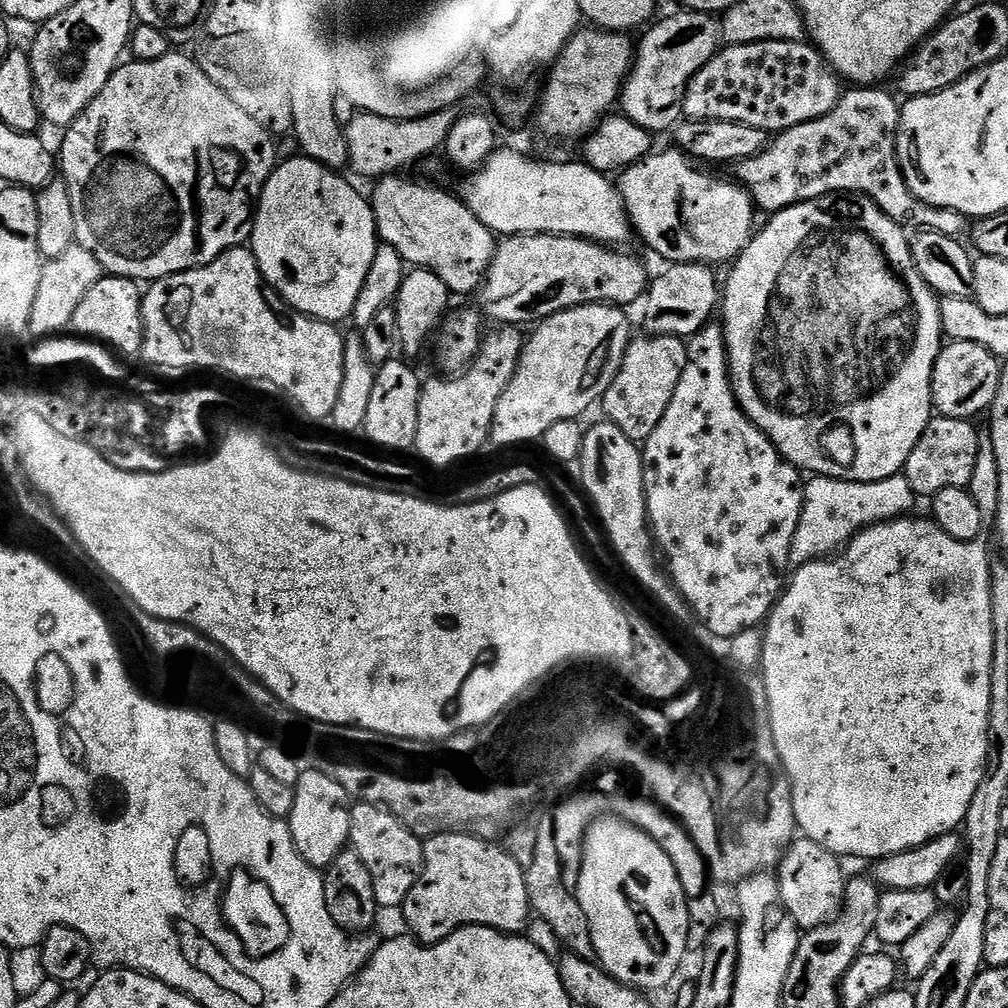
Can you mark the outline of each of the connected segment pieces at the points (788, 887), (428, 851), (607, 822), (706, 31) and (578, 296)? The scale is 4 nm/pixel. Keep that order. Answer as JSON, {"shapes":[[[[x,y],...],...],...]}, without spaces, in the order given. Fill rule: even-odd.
{"shapes":[[[[797,838],[784,851],[778,865],[780,893],[786,910],[794,918],[796,927],[801,930],[817,928],[833,920],[844,904],[846,875],[841,857],[830,850],[818,846],[818,842],[807,838]]],[[[453,832],[427,837],[424,840],[424,869],[402,906],[403,912],[404,920],[413,932],[409,933],[425,946],[437,944],[466,926],[486,926],[509,934],[523,933],[528,916],[530,920],[530,909],[521,861],[512,857],[499,843],[490,840]]],[[[603,816],[593,819],[584,833],[582,866],[574,891],[582,906],[582,914],[586,914],[586,922],[590,922],[593,948],[600,967],[628,988],[638,988],[645,994],[651,994],[672,983],[679,963],[689,951],[690,897],[684,892],[670,855],[650,834],[616,816]]],[[[683,11],[676,12],[665,20],[657,19],[643,33],[645,36],[635,45],[632,70],[624,82],[624,90],[618,101],[623,115],[627,116],[630,122],[653,134],[664,132],[667,128],[668,131],[675,129],[680,123],[681,105],[688,83],[722,47],[722,33],[715,15]]],[[[510,236],[497,243],[488,273],[478,289],[478,308],[489,321],[497,320],[497,325],[532,326],[583,304],[629,306],[647,293],[649,283],[647,270],[634,257],[627,256],[624,250],[595,244],[592,240],[579,240],[576,236]]]]}

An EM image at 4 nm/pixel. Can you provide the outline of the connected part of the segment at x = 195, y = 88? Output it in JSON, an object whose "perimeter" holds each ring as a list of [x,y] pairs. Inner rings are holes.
{"perimeter":[[[176,50],[157,60],[138,60],[124,62],[112,73],[112,77],[102,86],[98,98],[82,110],[82,114],[73,124],[67,125],[64,141],[58,148],[58,172],[64,185],[70,190],[70,206],[74,210],[74,230],[76,244],[85,248],[101,264],[105,273],[114,276],[125,276],[127,280],[137,282],[155,282],[173,276],[179,272],[189,272],[195,268],[204,268],[214,262],[230,248],[239,248],[249,243],[252,225],[264,183],[276,171],[278,157],[273,137],[242,106],[235,104],[230,97],[219,88],[203,72],[191,55],[183,56]]]}

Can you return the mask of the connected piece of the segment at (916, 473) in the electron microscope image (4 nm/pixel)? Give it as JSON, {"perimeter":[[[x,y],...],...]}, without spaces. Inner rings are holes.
{"perimeter":[[[937,415],[926,426],[918,446],[910,450],[903,476],[908,479],[912,491],[920,498],[937,496],[947,488],[968,488],[976,476],[976,463],[980,460],[980,436],[972,420],[959,420]]]}

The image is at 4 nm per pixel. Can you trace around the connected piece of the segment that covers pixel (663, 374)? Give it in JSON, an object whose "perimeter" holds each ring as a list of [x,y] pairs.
{"perimeter":[[[640,334],[640,337],[629,339],[628,349],[624,351],[622,366],[618,374],[610,382],[604,392],[602,405],[607,423],[618,426],[626,438],[643,442],[650,434],[654,434],[654,426],[662,422],[662,414],[666,414],[666,406],[670,406],[670,398],[674,398],[674,390],[678,387],[678,378],[682,378],[682,370],[686,370],[688,361],[688,345],[679,336],[650,336]]]}

